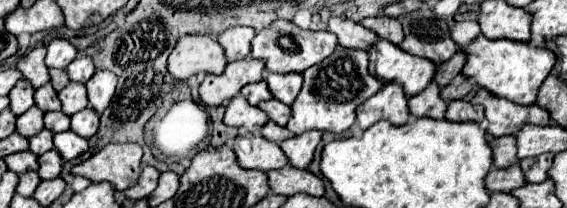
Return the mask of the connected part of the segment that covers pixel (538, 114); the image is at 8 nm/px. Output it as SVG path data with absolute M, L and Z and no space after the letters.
M480 89L474 95L472 103L484 105L486 119L490 123L488 133L492 133L494 137L514 135L516 131L520 131L518 127L522 127L524 123L534 123L534 125L548 125L550 123L548 111L540 109L536 103L528 105L528 107L520 107L508 99L502 99L502 97L488 93L486 89Z

